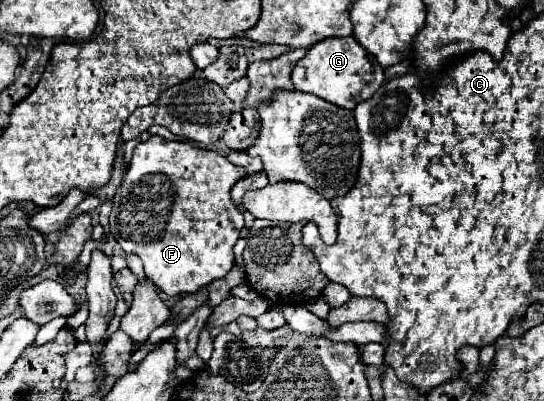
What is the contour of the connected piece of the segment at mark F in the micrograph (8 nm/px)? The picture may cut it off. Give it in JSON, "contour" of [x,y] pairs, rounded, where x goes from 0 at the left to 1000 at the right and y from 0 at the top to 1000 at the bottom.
{"contour":[[[274,342],[244,377],[233,436],[208,491],[200,541],[204,581],[230,631],[248,631],[263,651],[267,691],[311,741],[358,731],[395,696],[414,691],[428,666],[428,611],[447,571],[447,536],[428,511],[421,476],[432,451],[447,446],[454,426],[417,401],[417,392],[358,367],[344,352],[307,352],[300,342]]]}

